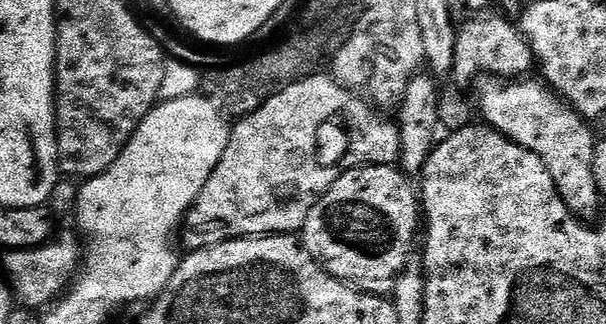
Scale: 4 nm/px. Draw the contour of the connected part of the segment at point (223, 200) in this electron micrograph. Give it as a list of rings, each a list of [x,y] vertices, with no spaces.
[[[310,74],[304,79],[297,79],[292,84],[274,91],[264,103],[254,107],[242,118],[238,124],[232,125],[227,150],[223,150],[223,158],[219,158],[219,166],[207,178],[207,186],[199,194],[199,198],[189,208],[185,215],[183,227],[179,232],[179,240],[186,244],[186,249],[196,250],[198,248],[210,248],[216,244],[222,244],[228,240],[241,240],[245,236],[271,236],[274,234],[297,234],[304,229],[307,218],[311,210],[317,205],[317,200],[324,192],[341,177],[341,173],[350,172],[356,168],[364,168],[366,164],[388,164],[396,165],[401,159],[401,130],[396,119],[388,120],[385,116],[380,116],[374,105],[368,99],[362,98],[356,91],[350,90],[337,83],[332,75],[317,76]]]

